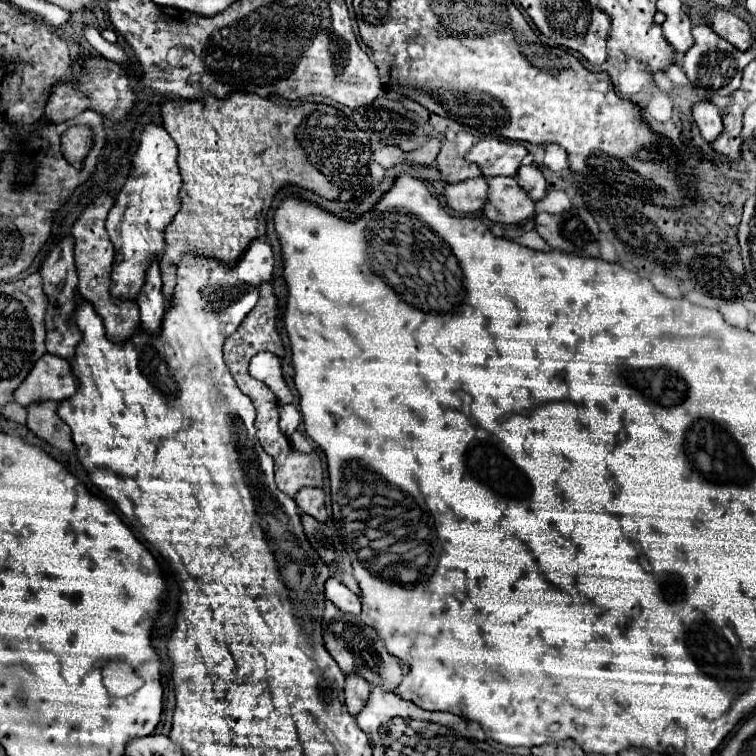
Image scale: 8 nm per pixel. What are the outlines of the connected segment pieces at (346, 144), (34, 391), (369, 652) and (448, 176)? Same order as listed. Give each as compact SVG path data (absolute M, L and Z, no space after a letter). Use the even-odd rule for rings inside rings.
M239 92L227 96L225 100L215 100L213 96L197 102L165 100L161 104L161 114L165 130L179 148L179 170L183 176L183 204L165 232L167 246L159 262L163 276L163 294L167 302L173 300L177 266L181 264L181 258L185 254L213 258L229 266L235 264L237 258L241 258L241 254L249 248L253 240L265 238L265 216L271 208L275 194L283 186L299 186L315 192L325 200L345 204L353 202L349 210L359 212L361 216L369 210L375 210L377 202L387 192L373 188L367 182L367 176L361 176L361 170L367 168L369 162L367 154L371 154L371 138L365 132L361 132L353 120L349 120L341 110L333 106L305 102L297 108L291 108L279 106L269 98L259 98L257 94Z
M43 354L23 384L15 390L13 398L21 406L29 406L35 402L55 400L63 402L77 392L77 380L73 376L73 368L67 360L51 354Z
M325 602L323 644L327 652L333 656L333 660L339 664L343 674L357 674L365 678L371 686L381 686L383 690L397 692L397 686L401 684L401 676L403 676L403 668L399 660L385 650L377 634L373 640L373 628L367 628L359 616L351 616L351 614L337 610L333 602Z
M461 132L461 138L457 136L453 142L451 140L443 140L441 152L437 156L437 170L445 178L443 182L457 184L457 182L463 182L463 180L481 176L479 166L477 164L471 164L471 162L467 162L463 158L465 152L475 142L477 142L477 138L473 134L469 134L469 132Z

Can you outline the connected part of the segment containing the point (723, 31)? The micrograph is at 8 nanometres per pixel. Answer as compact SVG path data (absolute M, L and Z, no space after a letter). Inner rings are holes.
M717 8L709 16L709 24L717 34L721 34L721 38L731 42L737 50L749 50L751 48L751 44L753 44L751 28L745 20L737 18L735 14Z

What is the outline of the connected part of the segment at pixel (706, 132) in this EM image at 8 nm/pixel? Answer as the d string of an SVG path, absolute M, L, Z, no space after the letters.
M699 102L693 106L693 118L699 126L699 132L705 142L713 142L721 130L723 130L723 120L719 114L719 108L711 102Z

